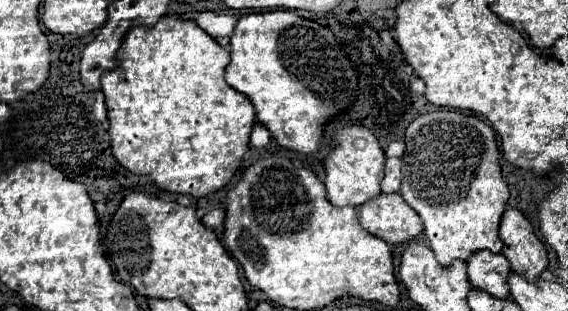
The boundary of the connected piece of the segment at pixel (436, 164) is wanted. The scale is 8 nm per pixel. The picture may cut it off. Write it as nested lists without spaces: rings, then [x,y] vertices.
[[[439,109],[417,117],[405,133],[405,155],[403,155],[403,185],[401,197],[415,209],[425,223],[425,237],[431,251],[443,267],[449,267],[455,259],[467,261],[473,253],[489,249],[501,253],[503,241],[499,239],[499,221],[509,199],[507,183],[501,175],[499,149],[495,143],[495,131],[485,121],[465,115],[461,111]]]

